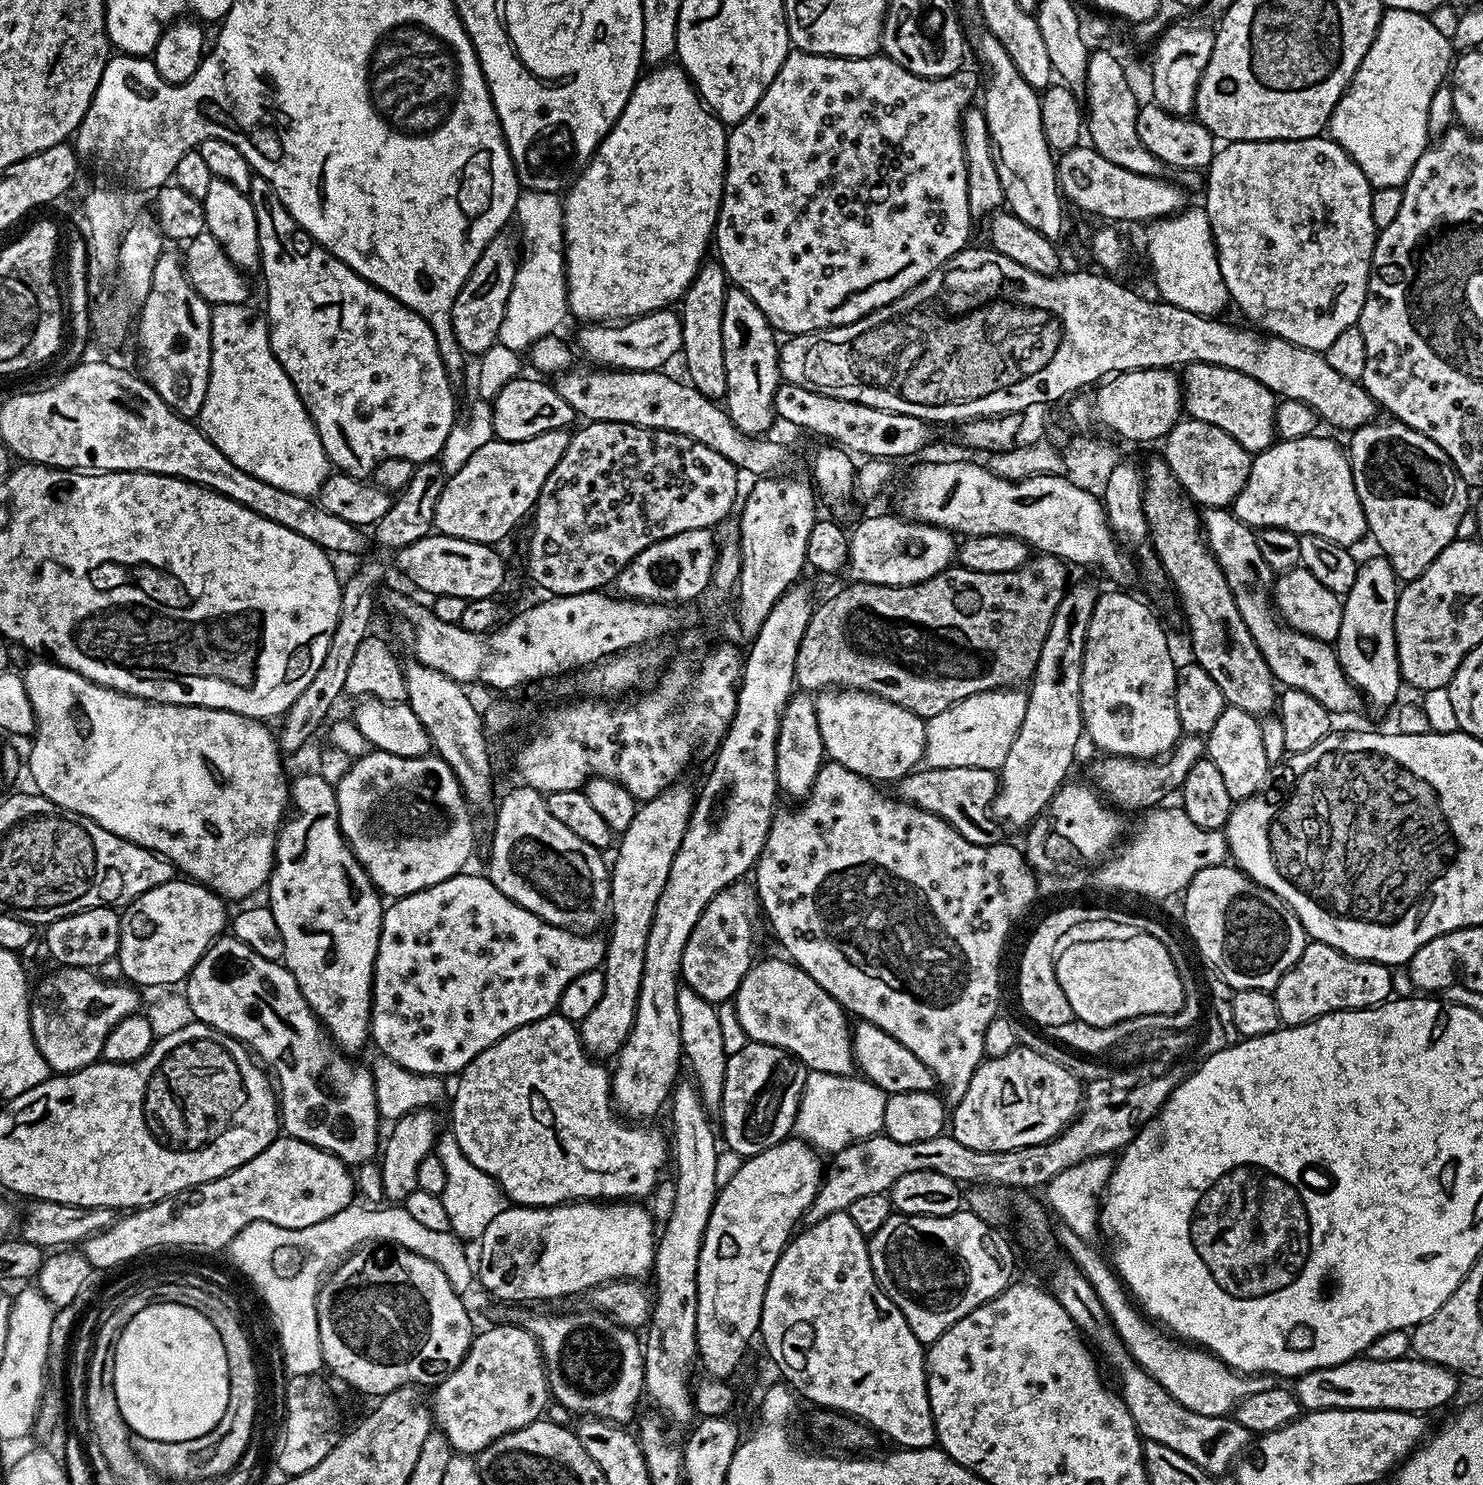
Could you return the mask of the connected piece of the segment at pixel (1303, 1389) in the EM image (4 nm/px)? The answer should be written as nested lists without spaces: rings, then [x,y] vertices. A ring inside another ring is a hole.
[[[1419,1358],[1374,1361],[1347,1360],[1338,1366],[1310,1370],[1295,1381],[1294,1391],[1301,1409],[1317,1412],[1331,1408],[1346,1410],[1398,1410],[1429,1414],[1456,1396],[1457,1373]]]

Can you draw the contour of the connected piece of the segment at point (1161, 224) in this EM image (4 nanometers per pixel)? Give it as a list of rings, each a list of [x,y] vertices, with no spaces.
[[[1185,207],[1174,216],[1151,221],[1147,228],[1148,264],[1152,267],[1152,276],[1160,291],[1159,299],[1199,316],[1219,317],[1220,311],[1229,307],[1230,297],[1226,282],[1222,282],[1210,218],[1204,213],[1203,207]]]

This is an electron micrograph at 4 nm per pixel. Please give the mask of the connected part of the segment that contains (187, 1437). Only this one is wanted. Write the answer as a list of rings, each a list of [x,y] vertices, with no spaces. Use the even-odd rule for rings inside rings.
[[[154,1303],[134,1314],[127,1323],[114,1357],[114,1394],[129,1432],[140,1440],[187,1444],[194,1438],[202,1438],[202,1434],[214,1430],[218,1418],[226,1414],[229,1393],[222,1339],[208,1318],[198,1310],[184,1305]]]

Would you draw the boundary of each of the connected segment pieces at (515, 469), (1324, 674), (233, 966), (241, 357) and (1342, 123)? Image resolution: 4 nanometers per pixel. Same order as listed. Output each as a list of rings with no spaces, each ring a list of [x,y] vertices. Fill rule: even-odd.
[[[559,428],[546,434],[538,434],[535,438],[523,439],[522,442],[506,442],[493,438],[480,446],[456,474],[447,477],[435,506],[435,531],[439,535],[466,538],[479,544],[498,544],[498,541],[504,539],[525,515],[526,518],[535,509],[541,488],[545,485],[546,478],[550,478],[550,470],[554,470],[562,454],[566,454],[569,439],[569,429]]]
[[[1204,508],[1202,527],[1208,548],[1214,554],[1218,566],[1222,566],[1226,582],[1230,582],[1234,602],[1238,602],[1238,614],[1242,614],[1246,630],[1250,630],[1262,658],[1266,658],[1277,681],[1284,688],[1310,694],[1310,698],[1322,702],[1322,706],[1326,706],[1330,713],[1354,711],[1362,704],[1362,697],[1340,668],[1335,647],[1329,641],[1293,632],[1290,625],[1280,619],[1270,591],[1274,584],[1274,573],[1270,566],[1266,566],[1266,561],[1258,550],[1256,532],[1243,524],[1228,508]]]
[[[225,934],[210,945],[194,966],[186,981],[186,993],[193,1021],[240,1041],[270,1073],[278,1093],[280,1126],[287,1135],[333,1152],[349,1166],[367,1164],[377,1155],[382,1117],[376,1105],[371,1067],[367,1063],[359,1064],[356,1058],[349,1059],[336,1047],[332,1037],[325,1033],[320,1019],[312,1013],[306,998],[302,998],[294,974],[290,974],[283,963],[262,958],[262,954],[254,954],[250,946],[238,942],[235,936]]]
[[[218,304],[212,310],[212,353],[210,354],[210,374],[206,386],[206,398],[198,417],[200,431],[246,474],[278,486],[290,494],[315,497],[320,487],[328,481],[330,461],[318,438],[318,430],[286,370],[273,354],[268,337],[268,322],[248,304]]]
[[[1390,8],[1380,17],[1374,42],[1338,106],[1332,111],[1327,127],[1329,137],[1350,153],[1375,189],[1403,187],[1414,168],[1414,162],[1425,152],[1430,142],[1427,132],[1428,108],[1432,96],[1449,75],[1454,58],[1451,44],[1451,39],[1439,33],[1431,17],[1425,13]]]

